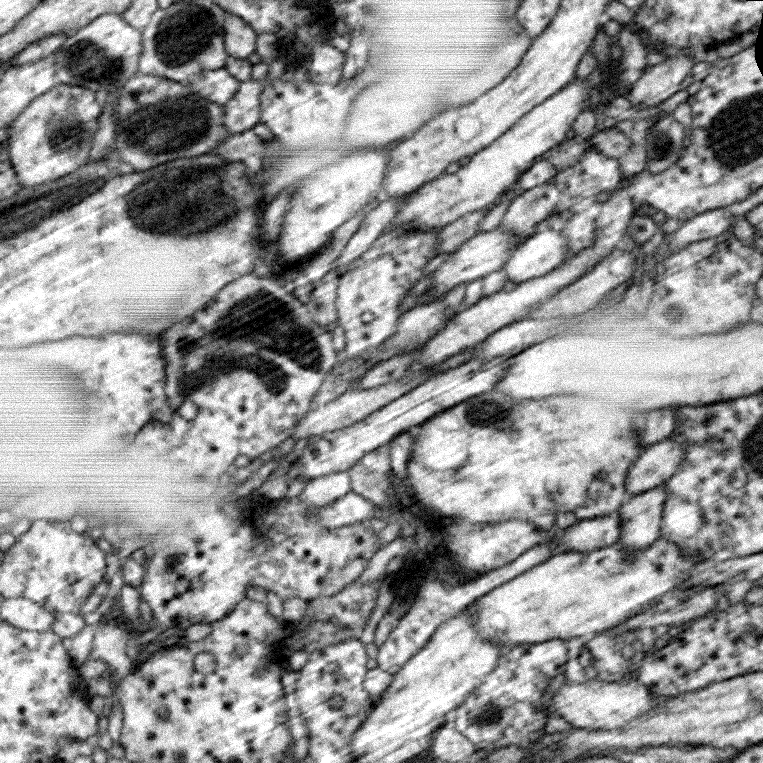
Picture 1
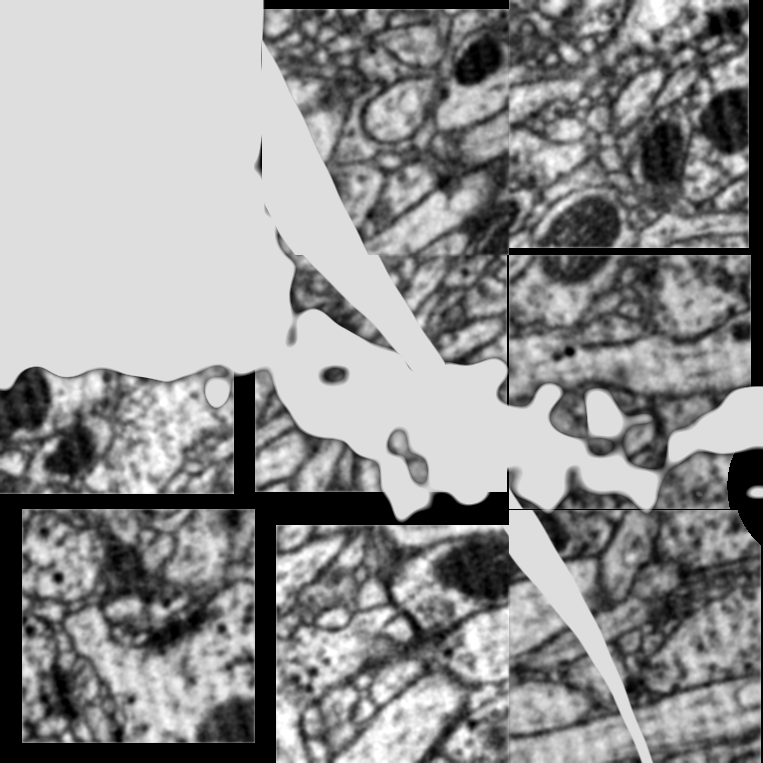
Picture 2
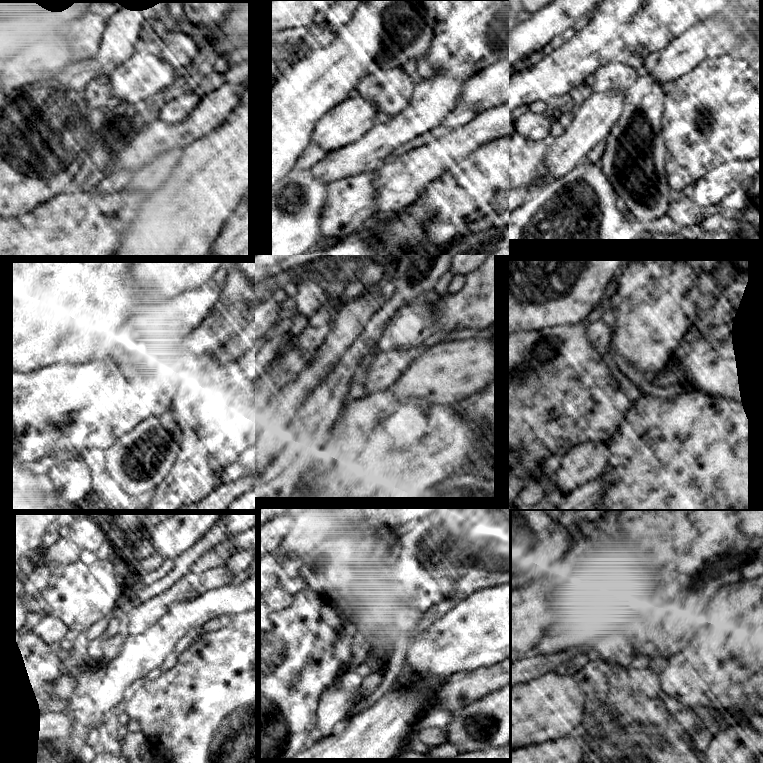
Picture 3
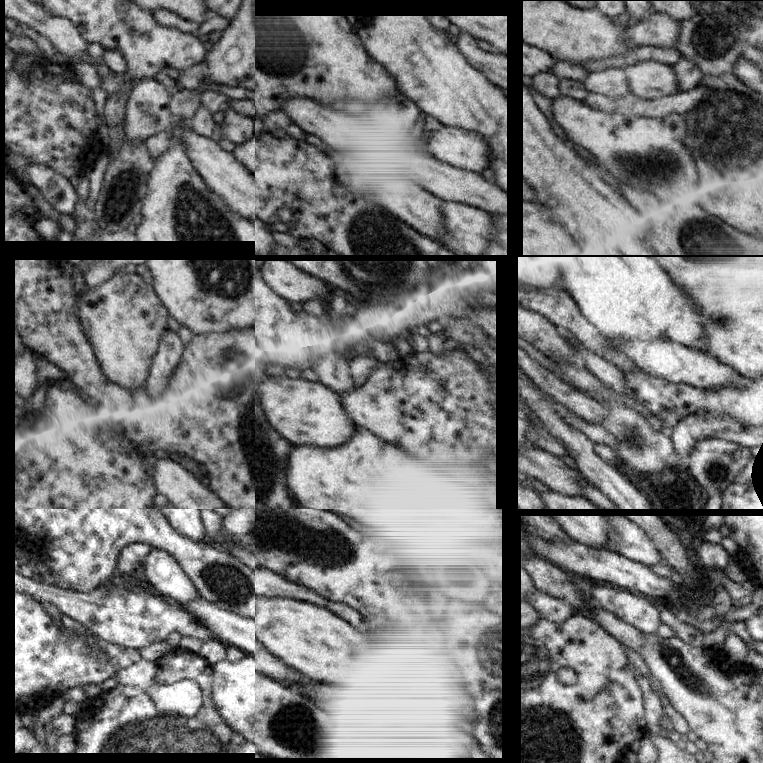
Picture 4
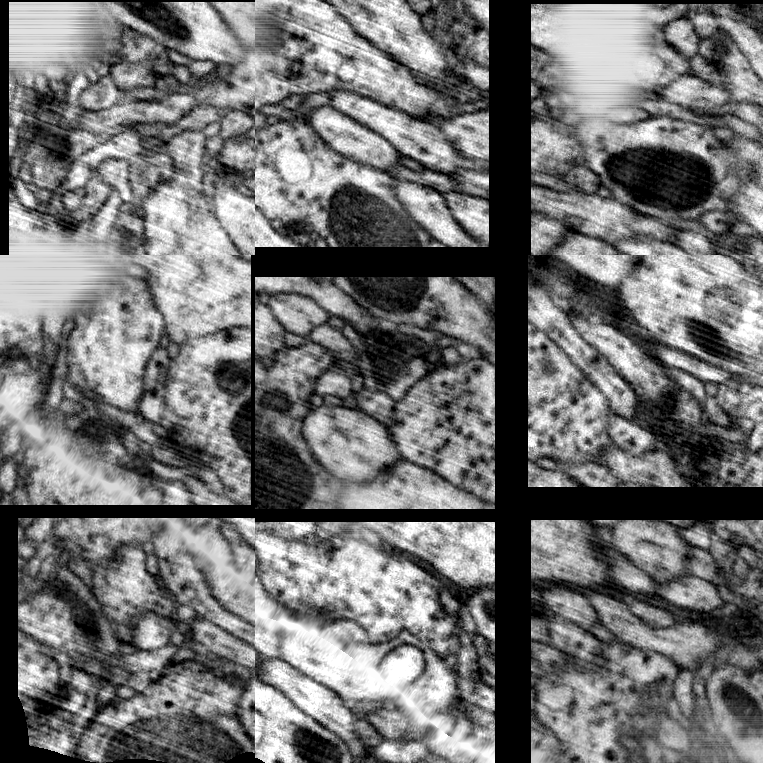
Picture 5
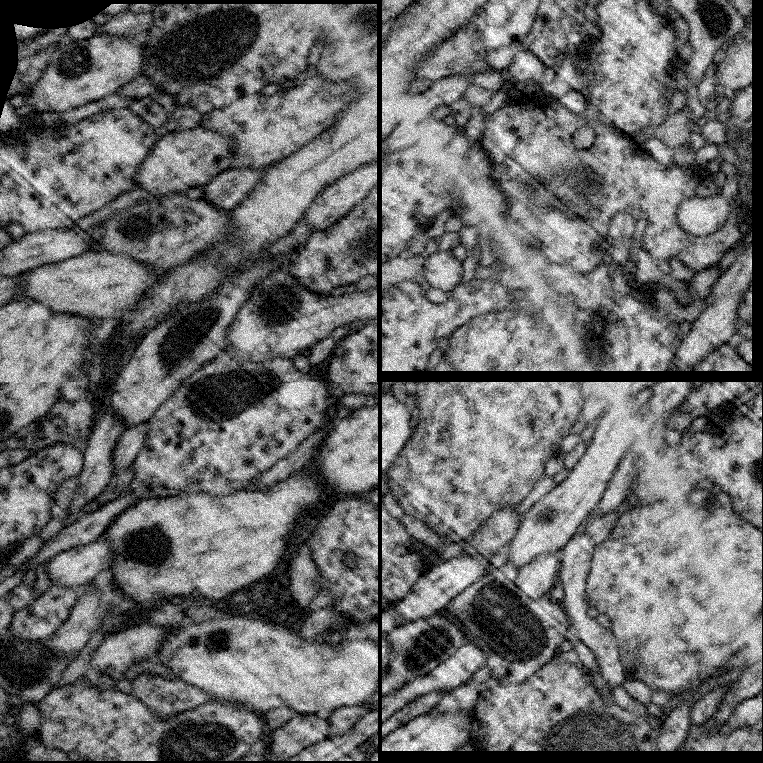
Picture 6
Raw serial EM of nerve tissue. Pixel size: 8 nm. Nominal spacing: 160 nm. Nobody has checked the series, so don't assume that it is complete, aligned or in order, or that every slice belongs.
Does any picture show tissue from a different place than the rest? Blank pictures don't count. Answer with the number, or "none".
none

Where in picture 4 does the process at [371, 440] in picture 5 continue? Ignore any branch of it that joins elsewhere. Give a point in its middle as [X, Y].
[308, 413]

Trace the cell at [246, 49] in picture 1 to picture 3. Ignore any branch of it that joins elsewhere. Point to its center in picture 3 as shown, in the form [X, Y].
[202, 7]

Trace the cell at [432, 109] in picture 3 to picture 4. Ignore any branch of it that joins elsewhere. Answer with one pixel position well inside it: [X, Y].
[447, 184]

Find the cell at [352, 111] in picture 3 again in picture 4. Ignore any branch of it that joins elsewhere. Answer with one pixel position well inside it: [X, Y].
[454, 146]

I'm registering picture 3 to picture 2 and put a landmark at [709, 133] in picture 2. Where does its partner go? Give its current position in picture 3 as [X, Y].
[688, 130]

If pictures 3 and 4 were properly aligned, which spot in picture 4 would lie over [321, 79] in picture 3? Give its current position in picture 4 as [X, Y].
[456, 94]

